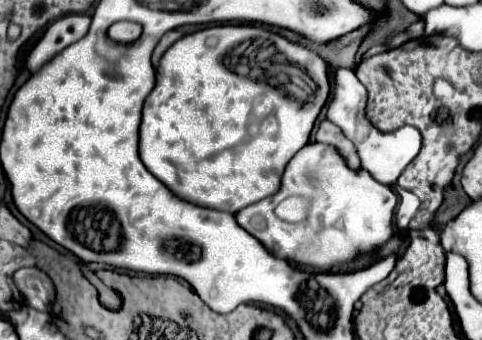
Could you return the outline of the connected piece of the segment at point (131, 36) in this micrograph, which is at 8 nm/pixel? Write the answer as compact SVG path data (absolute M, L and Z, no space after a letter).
M118 22L114 24L110 30L108 30L108 36L114 40L114 42L120 42L120 44L130 44L134 42L142 32L142 26L134 24L134 22Z

